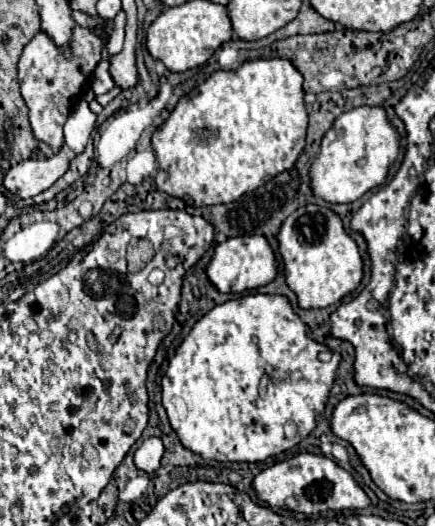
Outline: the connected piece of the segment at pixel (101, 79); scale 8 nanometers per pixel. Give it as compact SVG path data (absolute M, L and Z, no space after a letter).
M109 36L103 40L103 52L101 52L101 62L97 64L97 68L95 68L95 72L91 74L91 90L97 94L97 96L101 96L101 94L105 94L105 92L109 92L113 86L115 86L115 82L113 82L113 78L111 78L111 74L109 74L109 64L111 64L111 54L109 54L109 50L107 50L107 42L109 42Z

